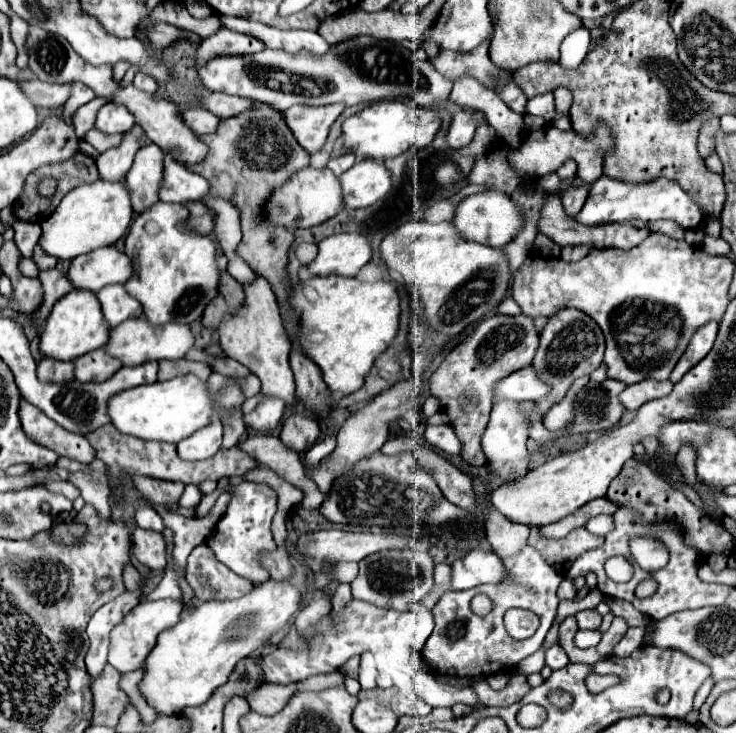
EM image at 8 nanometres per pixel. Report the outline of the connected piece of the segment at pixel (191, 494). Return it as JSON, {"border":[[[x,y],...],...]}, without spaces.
{"border":[[[187,485],[183,497],[179,499],[179,507],[194,508],[194,510],[196,510],[202,497],[203,493],[199,491],[197,485]]]}

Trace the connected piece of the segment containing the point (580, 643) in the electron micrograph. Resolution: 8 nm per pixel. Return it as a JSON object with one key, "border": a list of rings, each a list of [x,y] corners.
{"border":[[[595,629],[593,631],[577,631],[577,635],[575,635],[575,645],[581,649],[595,647],[599,641],[601,641],[601,633]]]}

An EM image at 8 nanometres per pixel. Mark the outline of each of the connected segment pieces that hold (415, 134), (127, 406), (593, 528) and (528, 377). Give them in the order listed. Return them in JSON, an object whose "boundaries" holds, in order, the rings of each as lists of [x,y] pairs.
{"boundaries":[[[[379,101],[363,111],[347,117],[341,123],[341,137],[343,147],[357,155],[357,157],[371,157],[371,159],[389,159],[405,153],[407,149],[425,149],[429,141],[435,137],[441,119],[437,113],[421,107],[413,107],[405,101]]],[[[191,375],[125,389],[109,397],[107,401],[107,415],[111,419],[111,425],[115,425],[119,433],[139,437],[145,441],[179,443],[197,429],[209,425],[213,413],[215,397],[207,391],[207,383],[201,383],[197,377]]],[[[597,515],[597,517],[587,521],[585,529],[593,535],[605,537],[605,533],[609,533],[609,529],[613,529],[613,517],[611,515]]],[[[523,367],[519,371],[513,371],[509,377],[503,377],[495,383],[495,401],[537,401],[537,397],[545,397],[549,391],[549,385],[537,381],[537,373],[533,373],[533,367]]]]}

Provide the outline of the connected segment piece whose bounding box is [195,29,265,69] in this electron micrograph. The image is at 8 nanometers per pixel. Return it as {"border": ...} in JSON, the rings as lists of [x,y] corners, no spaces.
{"border":[[[219,29],[211,37],[207,37],[195,51],[195,69],[221,55],[251,55],[263,51],[261,41],[253,41],[253,37],[245,37],[243,33],[233,33],[227,29]]]}

